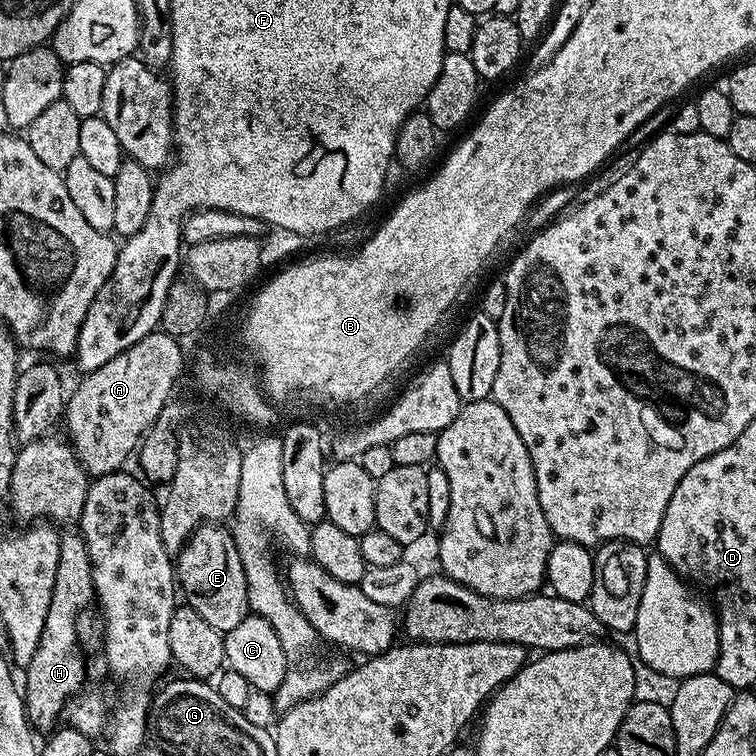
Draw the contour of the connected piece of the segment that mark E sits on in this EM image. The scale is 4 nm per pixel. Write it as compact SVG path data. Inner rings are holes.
M223 523L204 524L186 541L174 560L179 591L187 607L198 610L214 630L222 634L234 630L242 618L250 615L248 582L235 535Z

